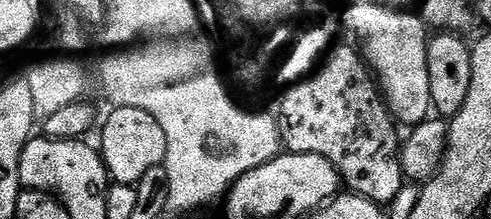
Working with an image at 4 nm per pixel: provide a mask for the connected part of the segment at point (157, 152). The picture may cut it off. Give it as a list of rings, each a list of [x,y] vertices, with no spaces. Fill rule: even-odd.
[[[125,105],[113,108],[113,113],[104,121],[104,130],[100,133],[100,145],[98,152],[108,169],[109,178],[117,185],[134,185],[146,175],[146,171],[164,164],[166,159],[166,134],[158,124],[158,119],[150,115],[150,111],[142,111],[138,107],[126,107]]]

